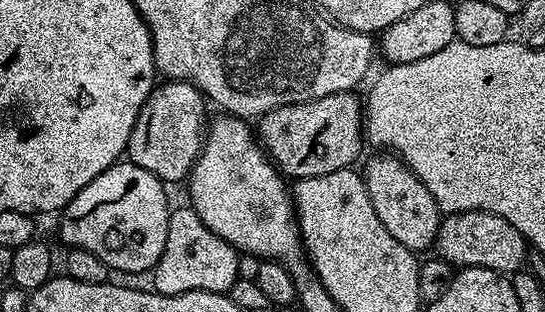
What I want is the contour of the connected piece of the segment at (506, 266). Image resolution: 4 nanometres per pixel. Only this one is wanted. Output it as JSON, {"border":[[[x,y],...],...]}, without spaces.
{"border":[[[469,210],[459,214],[448,214],[438,225],[436,243],[437,257],[455,268],[475,266],[488,268],[498,274],[513,276],[526,265],[528,243],[526,238],[500,216],[483,210]]]}

